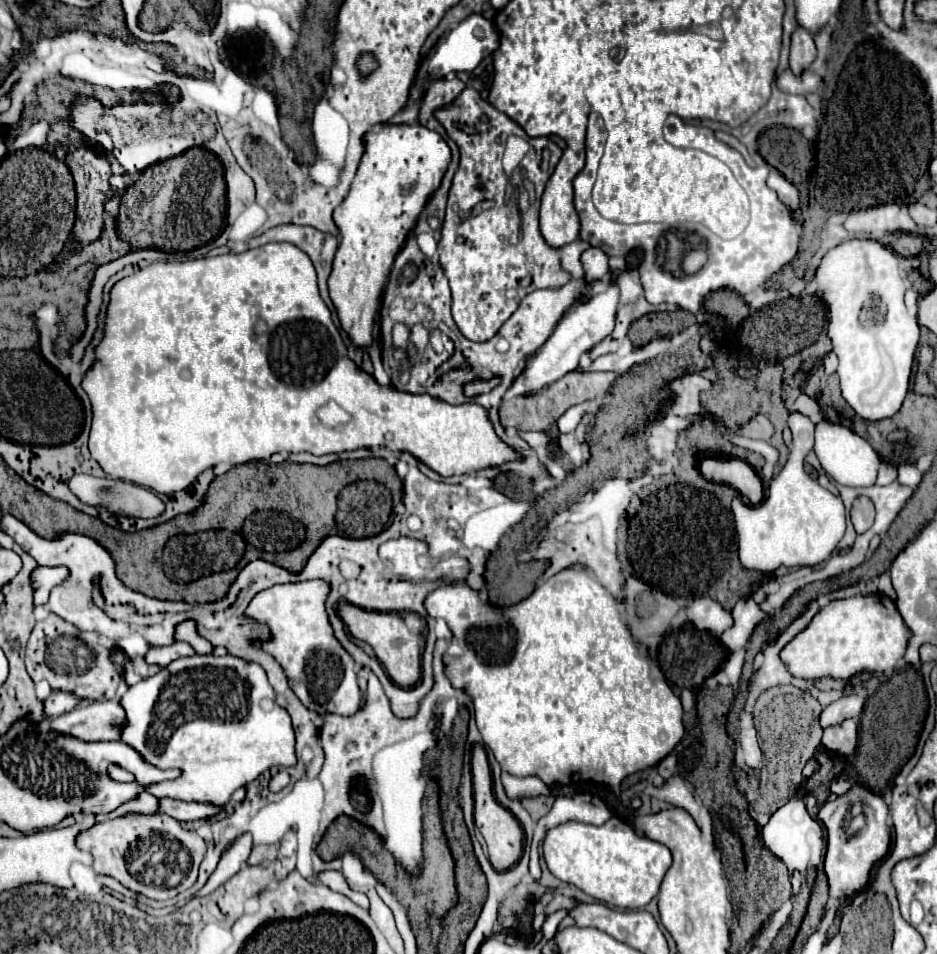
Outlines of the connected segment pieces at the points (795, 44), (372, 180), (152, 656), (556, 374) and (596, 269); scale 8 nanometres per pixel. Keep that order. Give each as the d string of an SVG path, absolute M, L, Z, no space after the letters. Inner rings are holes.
M797 27L797 31L793 33L793 39L791 39L791 57L789 57L789 63L791 63L791 71L801 77L803 71L807 71L807 67L815 61L815 43L813 43L813 37Z
M377 123L377 127L365 131L363 143L365 151L351 191L333 211L341 243L327 285L343 331L355 347L367 351L373 343L375 313L389 269L403 247L407 233L415 227L425 209L427 199L439 187L451 163L451 151L439 133L433 133L421 123ZM403 189L409 189L409 193L403 193Z
M173 643L169 647L153 647L145 659L147 663L157 663L157 665L169 665L171 661L179 659L179 657L187 657L187 655L195 655L195 649L189 647L189 643Z
M611 283L605 291L591 295L585 301L579 301L573 305L553 327L549 339L525 359L523 367L523 383L525 383L525 393L523 395L535 395L537 391L549 387L563 375L571 373L577 369L579 359L585 351L593 349L597 343L601 343L615 325L615 313L617 313L617 303L619 303L619 287L617 283Z
M587 249L581 255L583 267L585 267L585 279L591 283L599 283L609 273L609 257L601 249Z

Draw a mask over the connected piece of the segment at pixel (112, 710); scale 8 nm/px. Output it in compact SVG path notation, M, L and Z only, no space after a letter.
M87 701L73 711L51 719L53 731L67 733L83 741L117 741L121 737L121 727L125 727L125 711L119 701Z

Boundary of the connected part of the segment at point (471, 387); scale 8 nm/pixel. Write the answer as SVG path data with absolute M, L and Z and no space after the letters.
M497 377L491 379L491 381L473 381L473 383L465 385L465 395L473 397L473 395L479 395L479 393L487 393L487 391L491 391L497 383L499 383Z

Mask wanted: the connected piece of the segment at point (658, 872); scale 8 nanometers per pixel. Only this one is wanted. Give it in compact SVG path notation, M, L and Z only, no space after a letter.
M611 817L599 827L567 821L547 829L543 857L555 877L621 909L643 909L657 895L663 875L671 867L671 853L665 845L637 835L633 825L619 817Z

